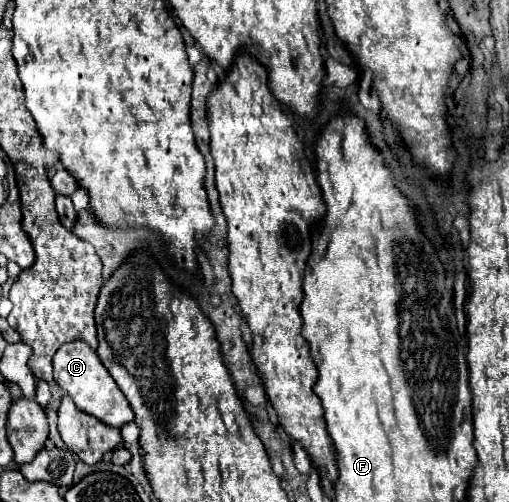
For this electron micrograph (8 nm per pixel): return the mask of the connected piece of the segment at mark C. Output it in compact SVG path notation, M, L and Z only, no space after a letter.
M72 341L62 345L54 355L54 381L64 389L64 393L76 403L78 409L82 409L88 415L94 415L102 423L110 427L122 427L130 421L134 421L134 411L128 403L128 399L122 395L114 379L110 379L110 373L98 359L96 351L90 349L84 341Z

